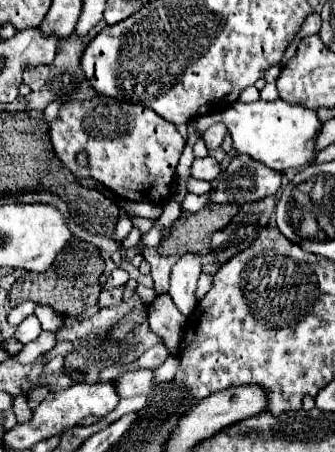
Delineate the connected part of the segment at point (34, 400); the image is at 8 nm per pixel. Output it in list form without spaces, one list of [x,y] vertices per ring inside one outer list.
[[[39,385],[30,392],[27,396],[27,403],[31,409],[34,409],[45,399],[50,392],[49,388],[45,385]]]

